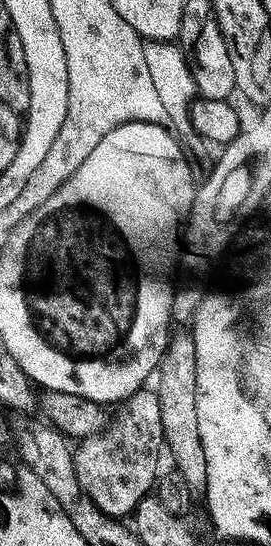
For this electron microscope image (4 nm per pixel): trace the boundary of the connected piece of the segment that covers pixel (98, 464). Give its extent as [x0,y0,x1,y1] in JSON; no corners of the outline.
[74,390,166,518]

